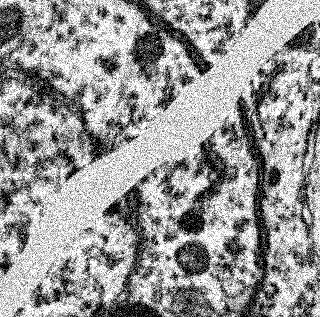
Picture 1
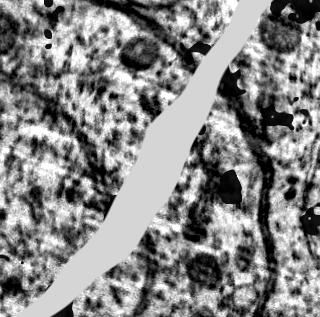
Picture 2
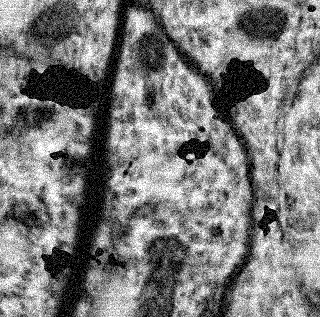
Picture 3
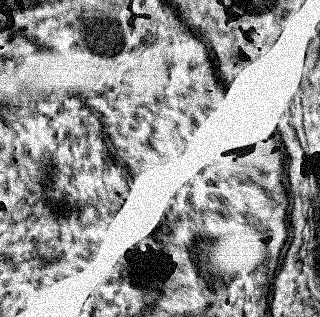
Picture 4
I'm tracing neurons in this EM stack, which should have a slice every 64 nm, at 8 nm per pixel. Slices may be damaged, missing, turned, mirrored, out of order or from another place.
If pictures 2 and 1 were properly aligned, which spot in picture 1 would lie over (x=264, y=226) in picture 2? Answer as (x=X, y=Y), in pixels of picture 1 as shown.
(x=261, y=220)

